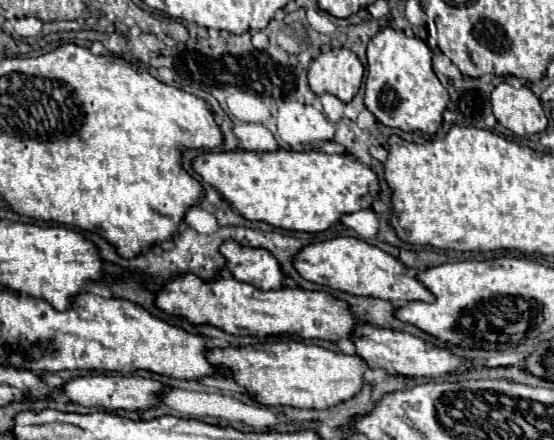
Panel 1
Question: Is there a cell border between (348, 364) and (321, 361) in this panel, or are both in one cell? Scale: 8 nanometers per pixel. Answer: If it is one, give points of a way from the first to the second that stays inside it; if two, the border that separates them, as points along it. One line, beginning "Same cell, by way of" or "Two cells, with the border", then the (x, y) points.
Same cell, by way of (335, 362)

